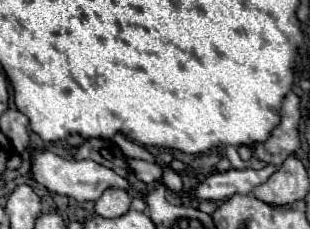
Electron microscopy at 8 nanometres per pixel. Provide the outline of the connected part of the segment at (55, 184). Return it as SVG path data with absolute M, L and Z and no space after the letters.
M32 151L32 175L38 183L42 183L48 191L74 197L76 201L96 201L108 187L126 189L128 183L112 169L94 163L94 161L78 161L78 159L62 159L50 151Z

